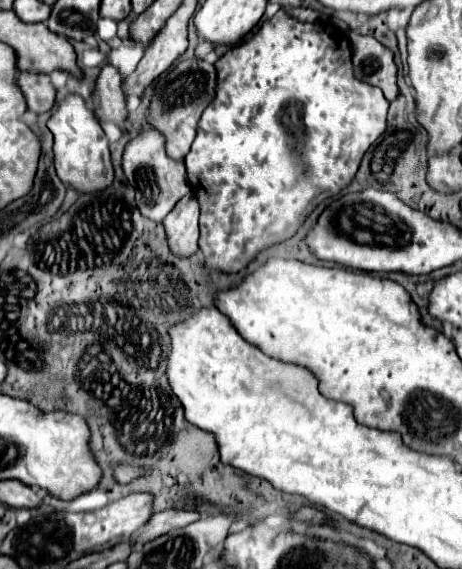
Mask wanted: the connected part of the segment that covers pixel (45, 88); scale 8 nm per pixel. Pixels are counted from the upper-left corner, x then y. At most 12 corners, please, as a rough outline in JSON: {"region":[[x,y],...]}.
{"region":[[18,73],[20,91],[34,113],[50,111],[56,89],[44,73]]}

